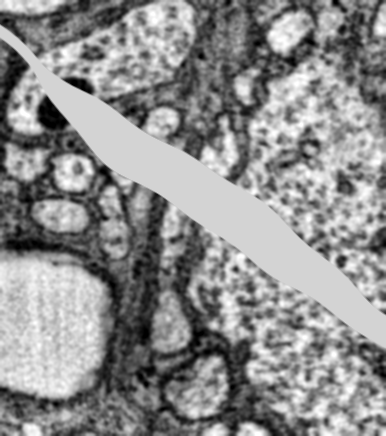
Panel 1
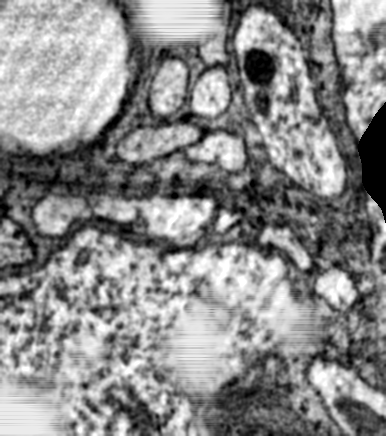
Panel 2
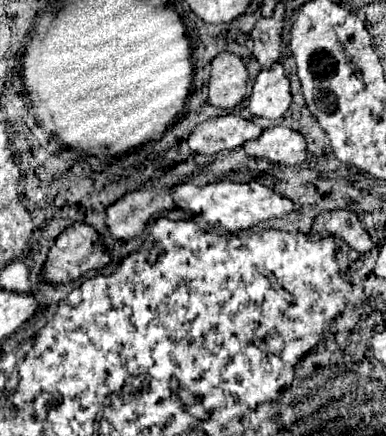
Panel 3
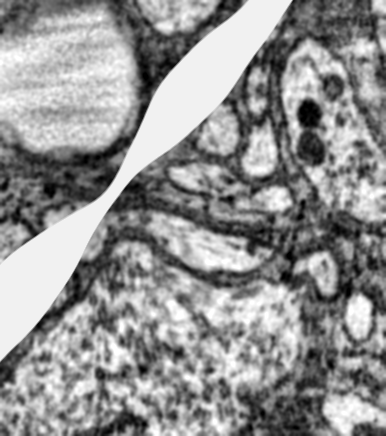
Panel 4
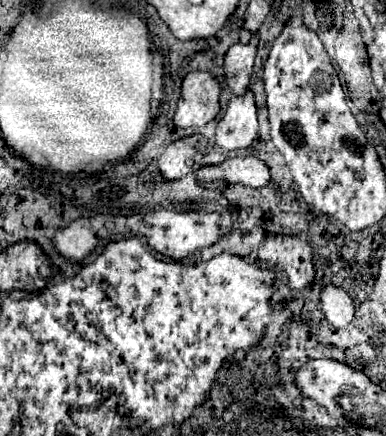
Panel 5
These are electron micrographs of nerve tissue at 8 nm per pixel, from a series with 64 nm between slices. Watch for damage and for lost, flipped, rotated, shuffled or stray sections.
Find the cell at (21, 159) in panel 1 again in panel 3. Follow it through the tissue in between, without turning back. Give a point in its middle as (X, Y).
(267, 38)

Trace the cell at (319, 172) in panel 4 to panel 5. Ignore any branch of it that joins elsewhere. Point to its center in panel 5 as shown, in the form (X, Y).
(314, 127)

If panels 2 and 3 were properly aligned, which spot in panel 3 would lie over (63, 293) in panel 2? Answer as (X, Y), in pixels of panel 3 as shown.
(145, 296)

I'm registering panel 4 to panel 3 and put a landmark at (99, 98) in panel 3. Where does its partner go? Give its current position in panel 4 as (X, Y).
(56, 107)

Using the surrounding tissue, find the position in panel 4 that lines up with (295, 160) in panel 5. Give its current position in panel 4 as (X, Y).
(311, 174)

